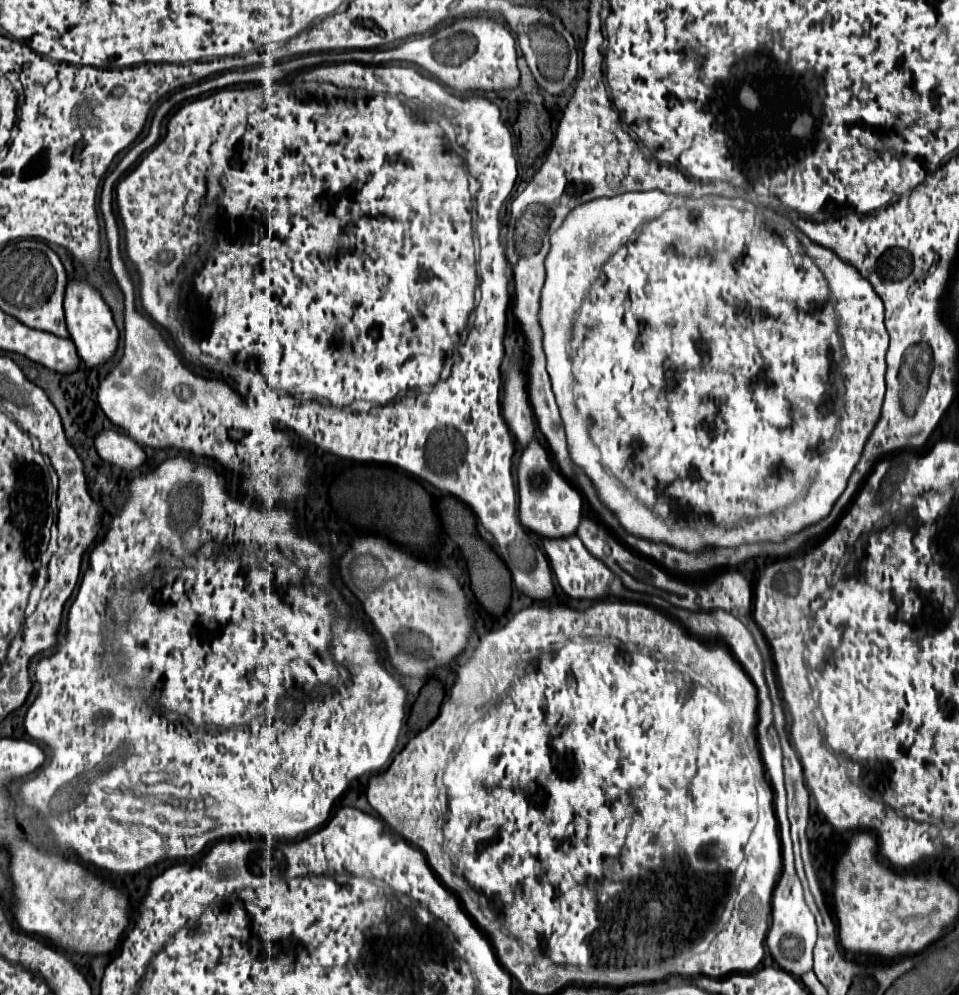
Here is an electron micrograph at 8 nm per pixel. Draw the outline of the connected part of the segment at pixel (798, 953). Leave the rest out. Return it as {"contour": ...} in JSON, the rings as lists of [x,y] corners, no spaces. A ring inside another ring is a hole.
{"contour":[[[784,854],[782,858],[782,872],[780,880],[772,892],[772,926],[768,930],[766,944],[770,948],[770,954],[774,962],[784,968],[784,972],[802,978],[804,972],[812,970],[812,948],[816,944],[816,922],[812,912],[808,910],[804,896],[802,896],[802,884],[794,870],[792,854]]]}

